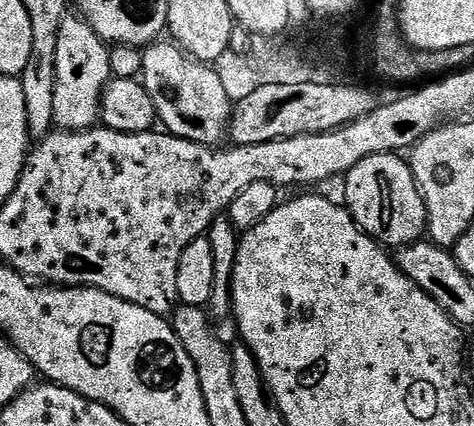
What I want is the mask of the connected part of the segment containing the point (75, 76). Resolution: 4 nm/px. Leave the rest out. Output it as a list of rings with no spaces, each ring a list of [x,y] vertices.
[[[69,16],[58,28],[58,60],[56,61],[56,116],[66,130],[91,130],[101,121],[104,89],[114,77],[110,62],[110,46],[94,32],[84,18]]]

